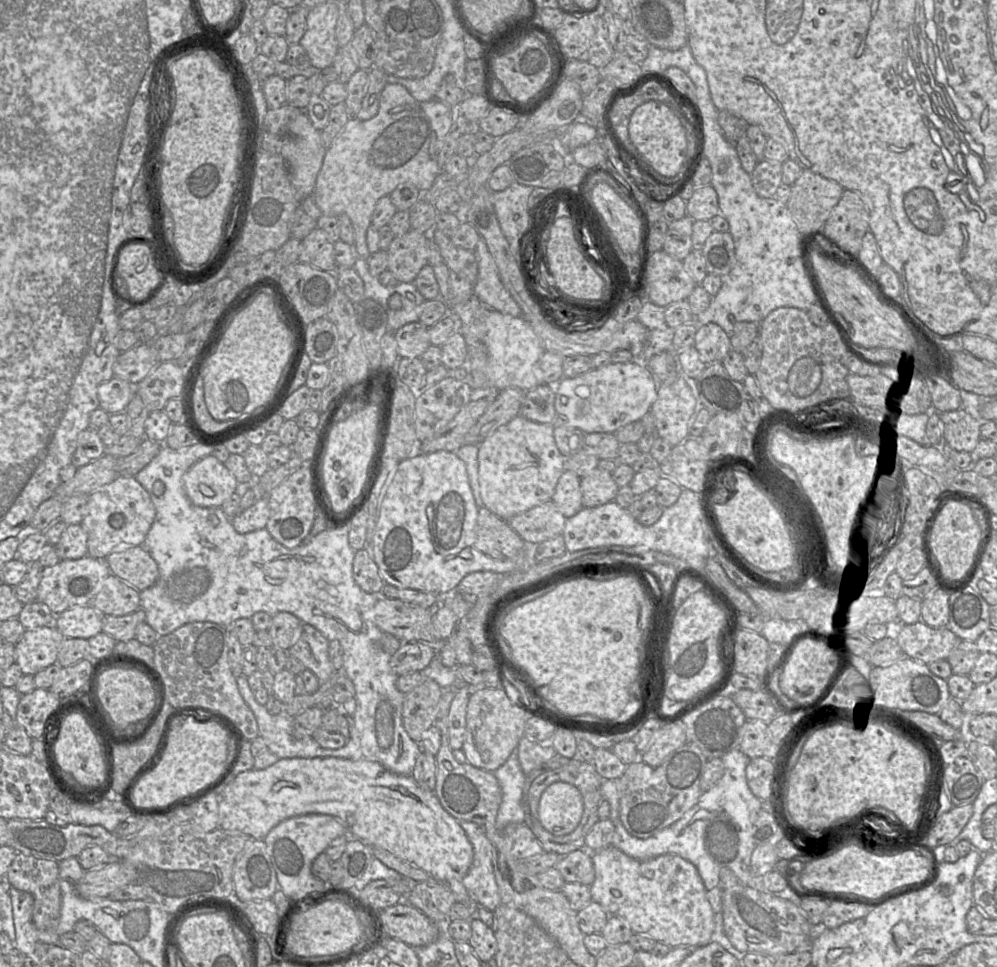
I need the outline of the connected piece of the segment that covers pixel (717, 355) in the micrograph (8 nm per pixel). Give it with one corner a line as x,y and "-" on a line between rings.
715,323
702,325
695,335
694,347
706,364
722,362
731,350
730,336

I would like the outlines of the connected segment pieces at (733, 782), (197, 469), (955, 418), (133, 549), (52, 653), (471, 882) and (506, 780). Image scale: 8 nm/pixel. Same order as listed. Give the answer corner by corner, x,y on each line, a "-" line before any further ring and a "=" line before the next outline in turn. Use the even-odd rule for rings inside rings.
734,749
721,758
724,765
723,777
708,791
704,792
697,804
678,821
647,839
630,835
620,818
618,779
604,779
601,793
610,803
610,819
615,825
611,845
637,860
650,860
674,854
691,862
698,870
707,891
719,886
721,869
731,870
740,882
759,892
768,890
762,877
753,875
751,856
756,848
753,840
753,825
765,802
758,799
750,790
746,779
746,767
750,758
740,749
=
213,455
197,461
183,475
186,497
202,508
220,508
235,493
237,484
233,474
=
964,409
940,413
944,423
944,442
955,450
972,452
981,439
981,421
=
120,543
106,558
110,573
138,591
151,587
159,577
155,560
142,546
=
54,625
26,629
15,644
15,662
25,675
35,675
57,662
65,637
=
469,821
460,824
474,852
472,866
462,883
471,900
493,912
502,902
493,870
492,844
479,825
=
516,749
493,774
502,791
496,828
502,830
509,823
525,823
523,789
527,776
520,766

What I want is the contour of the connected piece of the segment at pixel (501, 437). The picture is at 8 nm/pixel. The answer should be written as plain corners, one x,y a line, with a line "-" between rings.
516,416
478,445
478,476
483,507
501,519
509,520
551,500
565,471
565,461
555,443
553,424

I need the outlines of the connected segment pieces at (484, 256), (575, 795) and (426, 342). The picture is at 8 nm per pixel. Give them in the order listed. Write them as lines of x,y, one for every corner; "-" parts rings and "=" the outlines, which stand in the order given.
481,236
474,251
478,264
474,296
491,309
515,317
522,316
520,307
504,286
493,257
=
555,782
541,796
538,819
551,834
564,836
575,830
583,812
584,800
579,789
566,782
=
418,321
408,323
394,332
400,357
420,358
431,345
428,328

